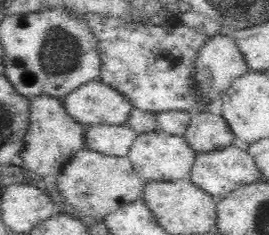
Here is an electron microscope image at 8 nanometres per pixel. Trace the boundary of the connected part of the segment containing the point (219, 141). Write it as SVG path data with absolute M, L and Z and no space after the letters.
M217 108L194 112L185 139L197 152L215 152L231 146L237 138Z

